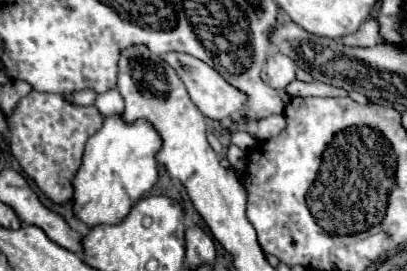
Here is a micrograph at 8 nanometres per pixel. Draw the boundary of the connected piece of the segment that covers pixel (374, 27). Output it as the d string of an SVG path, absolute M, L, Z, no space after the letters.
M369 17L369 19L363 23L363 27L359 27L357 33L345 35L341 41L343 41L345 45L349 45L349 47L373 47L373 45L377 45L377 43L381 41L379 21L373 19L373 17Z

